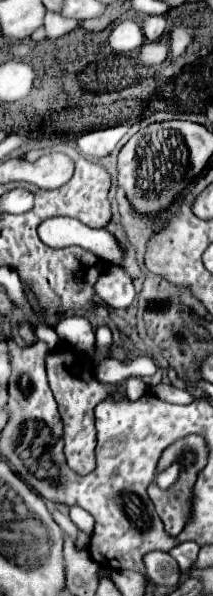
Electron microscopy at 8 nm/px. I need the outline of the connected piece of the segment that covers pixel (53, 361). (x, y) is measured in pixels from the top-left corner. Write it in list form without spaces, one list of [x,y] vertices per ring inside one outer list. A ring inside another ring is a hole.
[[[57,348],[51,350],[45,356],[47,364],[47,376],[49,386],[53,390],[53,396],[59,404],[59,414],[65,424],[65,456],[69,462],[69,468],[77,474],[89,474],[95,468],[95,446],[97,446],[97,434],[95,434],[95,422],[93,422],[93,408],[119,392],[119,384],[105,384],[95,376],[95,364],[93,360],[87,360],[85,354],[71,350],[71,348]]]

